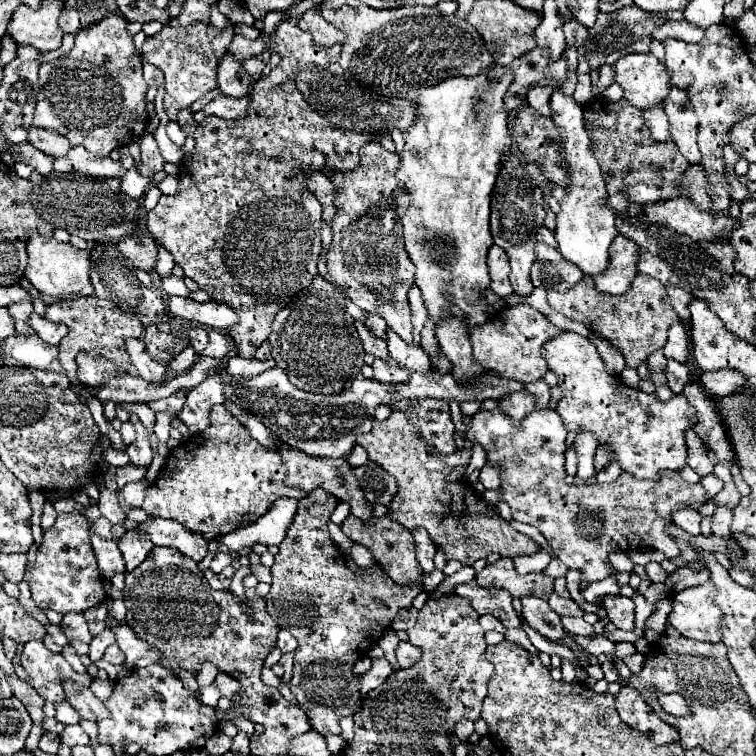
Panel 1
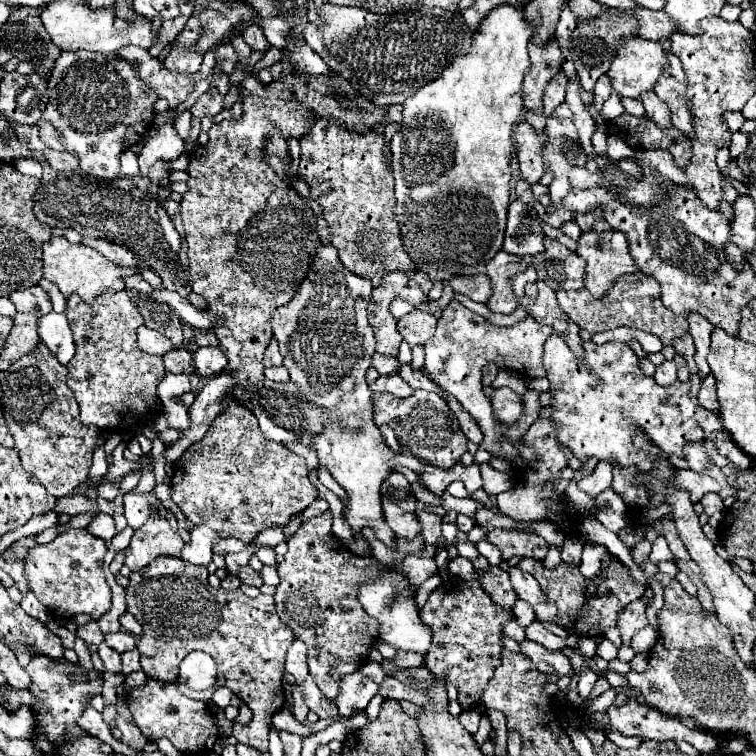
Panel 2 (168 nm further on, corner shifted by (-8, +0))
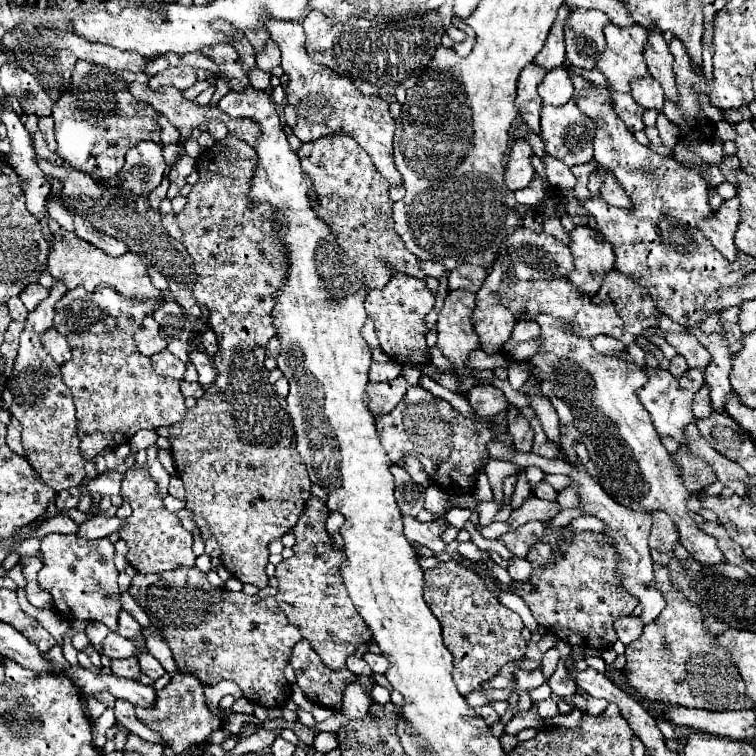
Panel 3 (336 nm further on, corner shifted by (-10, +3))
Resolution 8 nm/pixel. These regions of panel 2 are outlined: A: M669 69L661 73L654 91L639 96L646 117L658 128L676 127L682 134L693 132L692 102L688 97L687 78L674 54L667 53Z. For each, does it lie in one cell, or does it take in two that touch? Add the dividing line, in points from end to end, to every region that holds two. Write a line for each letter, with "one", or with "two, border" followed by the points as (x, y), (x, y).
A: two, border (652, 91), (668, 108), (673, 126)

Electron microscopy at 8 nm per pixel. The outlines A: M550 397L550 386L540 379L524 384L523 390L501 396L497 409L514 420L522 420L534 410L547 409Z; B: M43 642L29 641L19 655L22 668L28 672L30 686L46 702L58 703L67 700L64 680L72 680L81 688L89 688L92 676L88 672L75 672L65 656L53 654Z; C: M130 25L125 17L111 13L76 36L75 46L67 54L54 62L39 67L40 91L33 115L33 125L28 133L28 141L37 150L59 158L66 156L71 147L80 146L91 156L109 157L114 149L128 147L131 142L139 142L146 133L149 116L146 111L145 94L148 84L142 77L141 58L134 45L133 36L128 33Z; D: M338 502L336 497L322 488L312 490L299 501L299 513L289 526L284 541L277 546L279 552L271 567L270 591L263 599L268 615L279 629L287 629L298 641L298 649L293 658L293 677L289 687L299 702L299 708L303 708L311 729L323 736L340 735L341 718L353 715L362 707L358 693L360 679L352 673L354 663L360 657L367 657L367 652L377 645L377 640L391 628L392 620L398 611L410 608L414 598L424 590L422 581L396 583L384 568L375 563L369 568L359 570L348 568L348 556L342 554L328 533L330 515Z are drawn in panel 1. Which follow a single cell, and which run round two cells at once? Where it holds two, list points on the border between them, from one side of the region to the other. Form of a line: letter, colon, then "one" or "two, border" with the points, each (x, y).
A: two, border (523, 389), (529, 391), (534, 396), (536, 409)
B: one
C: two, border (33, 125), (56, 129), (69, 141), (71, 146)
D: one

